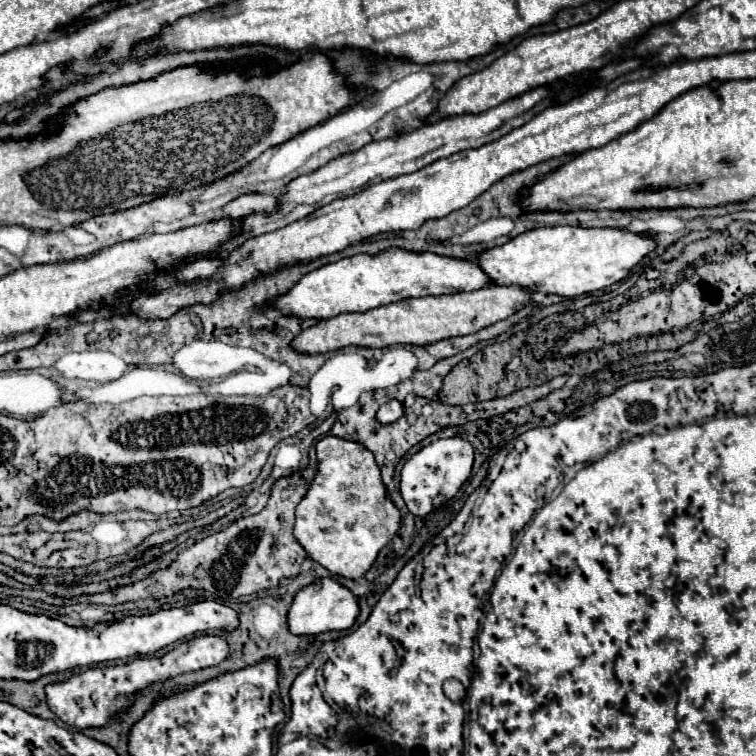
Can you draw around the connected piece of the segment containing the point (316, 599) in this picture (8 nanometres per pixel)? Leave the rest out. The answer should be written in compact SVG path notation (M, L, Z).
M326 577L308 587L304 587L292 601L288 611L288 627L294 635L318 635L326 631L344 631L350 629L360 613L358 599L340 583Z

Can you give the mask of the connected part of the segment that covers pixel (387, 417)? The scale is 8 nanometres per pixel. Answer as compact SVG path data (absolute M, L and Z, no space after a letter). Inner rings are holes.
M390 399L384 405L380 405L376 417L378 417L380 423L394 423L402 415L404 415L404 405L400 401L396 401L396 399Z

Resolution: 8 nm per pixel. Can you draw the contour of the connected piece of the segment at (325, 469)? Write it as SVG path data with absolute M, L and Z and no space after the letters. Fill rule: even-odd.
M324 437L316 443L316 457L318 473L314 477L314 483L310 485L310 491L296 507L294 537L304 547L308 557L320 563L330 573L346 579L360 579L376 561L378 551L396 535L400 527L400 513L396 505L390 501L386 487L382 485L380 469L374 461L374 455L360 443L344 441L338 437Z

